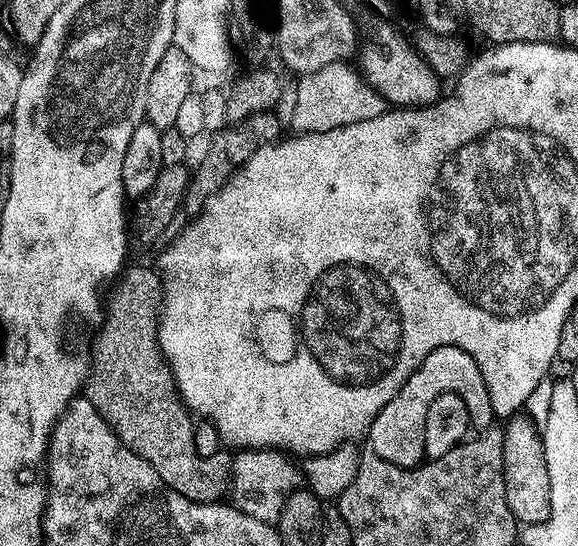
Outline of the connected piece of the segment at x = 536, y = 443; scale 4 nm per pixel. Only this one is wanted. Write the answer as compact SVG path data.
M519 414L504 424L504 494L519 525L539 524L550 516L550 483L542 437L536 424Z

